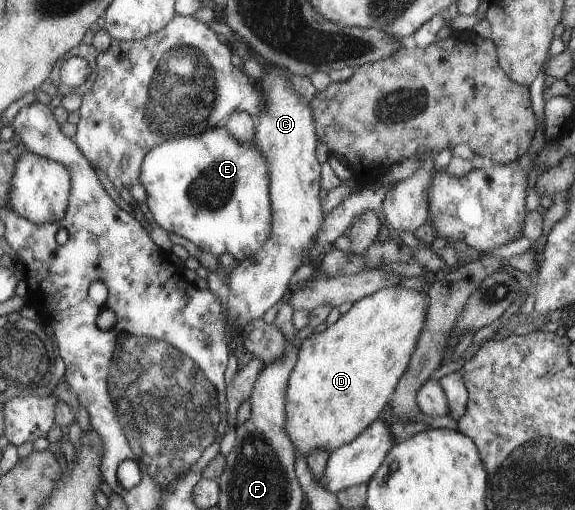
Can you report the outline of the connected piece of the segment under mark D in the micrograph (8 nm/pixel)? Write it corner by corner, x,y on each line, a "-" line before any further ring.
400,286
382,288
375,291
372,295
367,295
359,299
352,305
352,308
347,313
342,314
338,320
334,324
328,326
325,331
319,334
312,334
301,343
299,361
296,362
295,369
292,370
291,373
290,382
287,385
287,419
286,423
284,423
284,427
286,427
286,431
292,440
292,445
296,445
296,457
298,457
298,455
308,457
308,455
314,453
316,449
324,449
324,451
332,453
332,451
338,450
339,447
354,441
354,439
358,438
368,426
374,423
376,419
380,418
382,411
390,406
389,402
395,393
396,386
411,363
412,355
415,353
419,343
420,333
422,333
424,328
427,311
428,296
422,291
406,289
406,287

